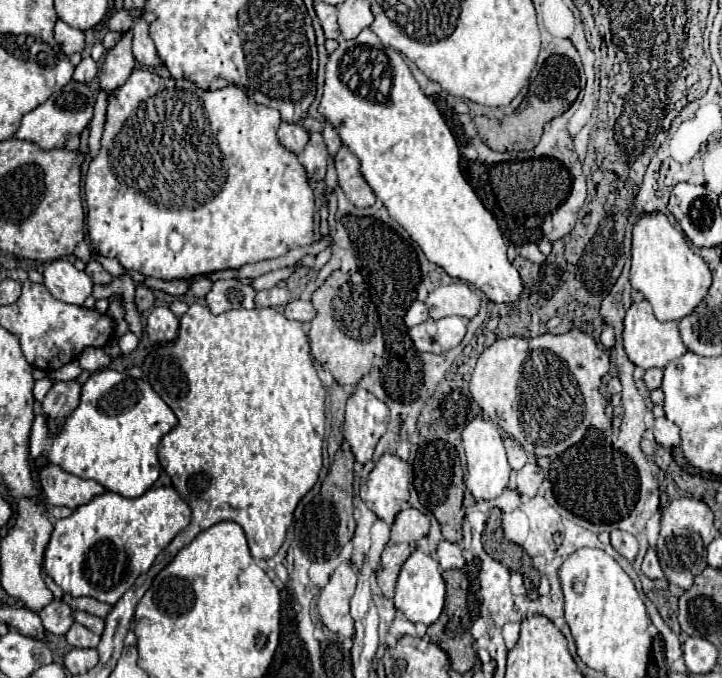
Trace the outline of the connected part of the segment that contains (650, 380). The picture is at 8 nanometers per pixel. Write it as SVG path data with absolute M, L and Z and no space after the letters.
M651 368L649 371L645 371L645 377L643 377L643 381L645 381L645 385L647 385L649 389L661 387L662 379L663 370L660 368Z

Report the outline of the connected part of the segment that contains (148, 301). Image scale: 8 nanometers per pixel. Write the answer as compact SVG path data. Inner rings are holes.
M137 285L137 293L135 293L135 303L139 307L139 311L147 311L151 305L153 305L155 297L153 297L153 291L145 285Z

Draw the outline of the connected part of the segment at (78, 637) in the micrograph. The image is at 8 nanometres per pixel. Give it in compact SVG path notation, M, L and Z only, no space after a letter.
M73 623L65 637L71 647L97 647L99 645L99 635L95 635L93 631L89 631L87 627L79 623Z

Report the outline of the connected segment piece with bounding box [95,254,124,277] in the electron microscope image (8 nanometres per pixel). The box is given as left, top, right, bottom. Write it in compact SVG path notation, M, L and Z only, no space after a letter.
M95 254L95 256L98 256L96 260L99 261L103 268L113 277L123 274L123 267L119 264L118 261L116 261L117 259L103 257L99 254Z

